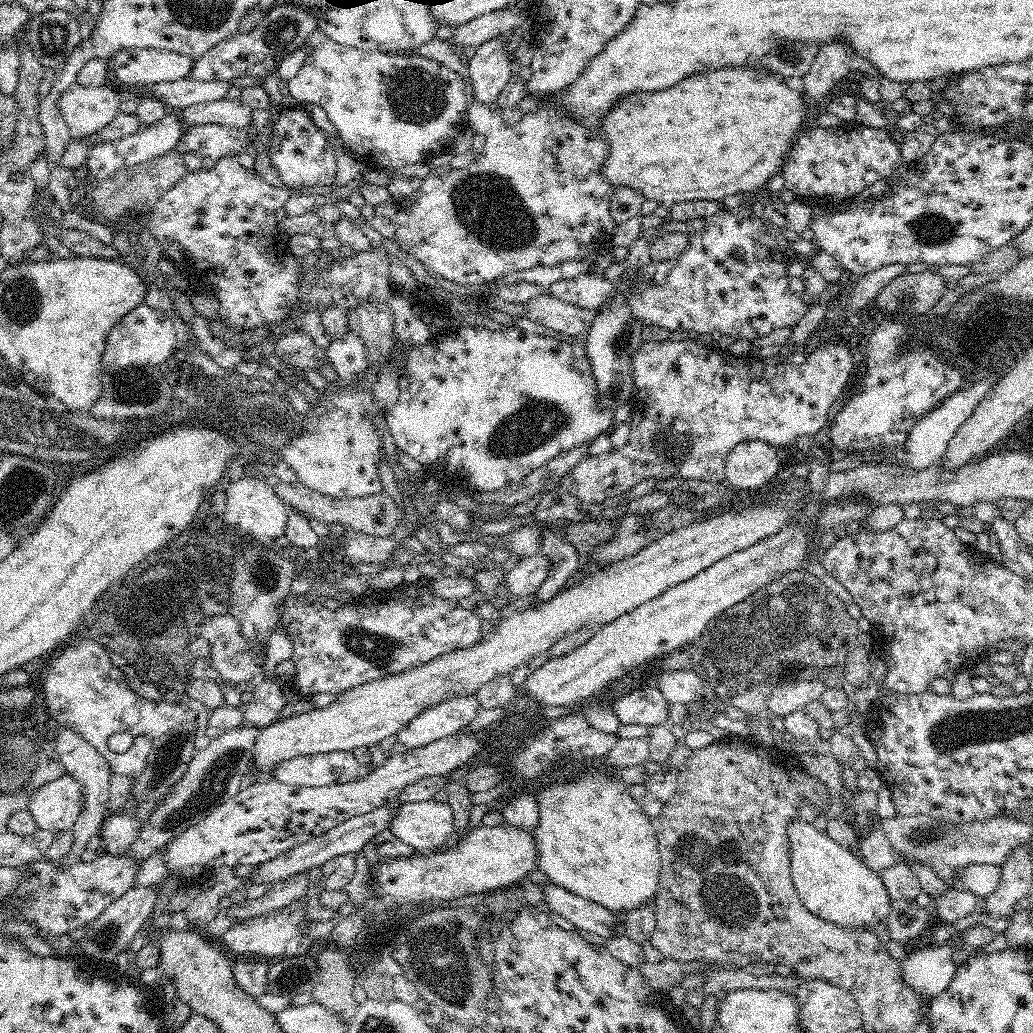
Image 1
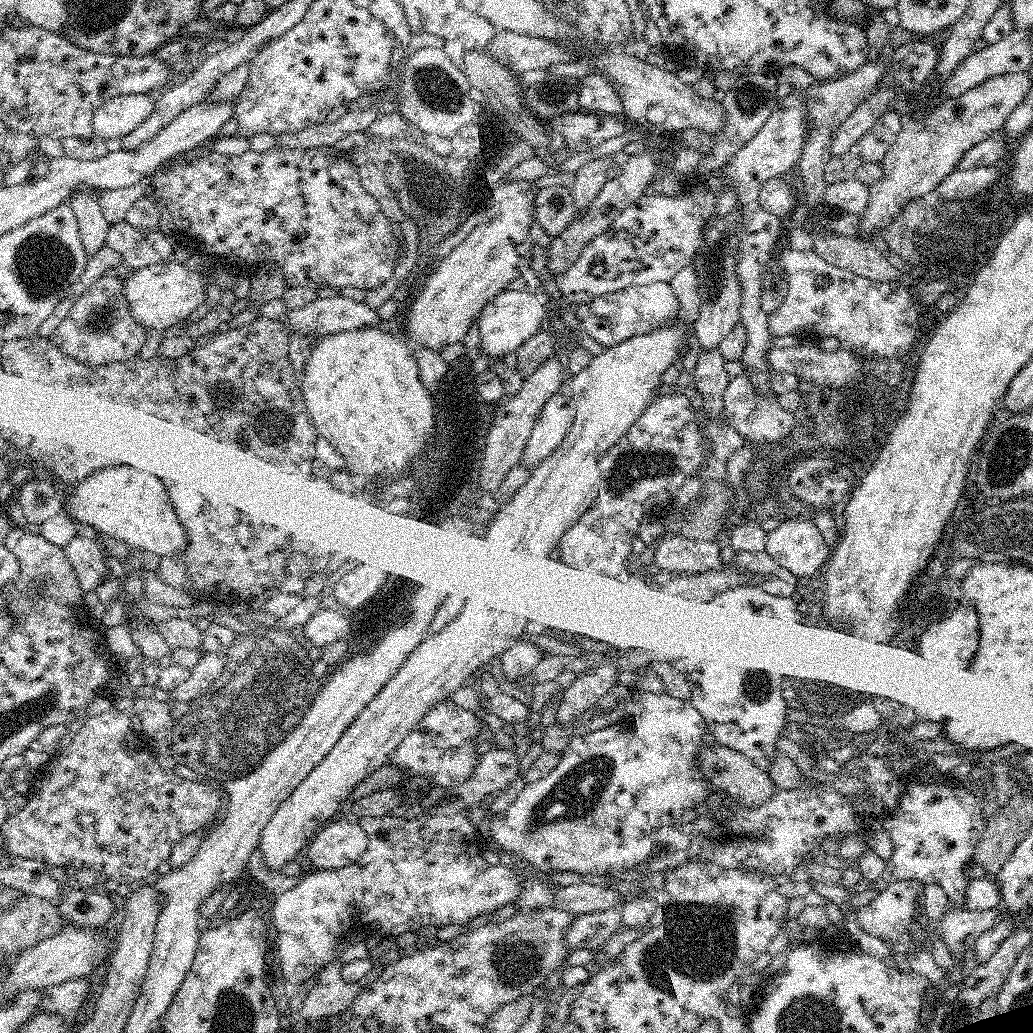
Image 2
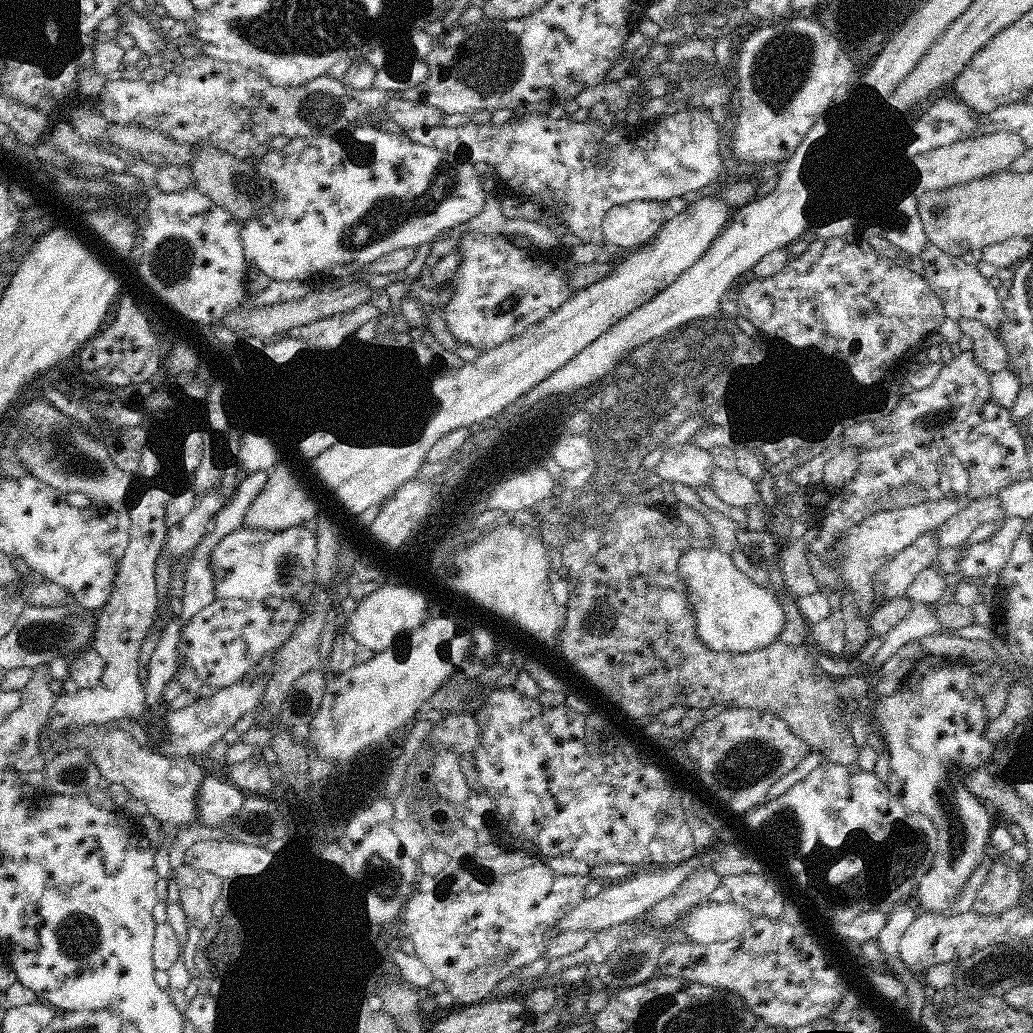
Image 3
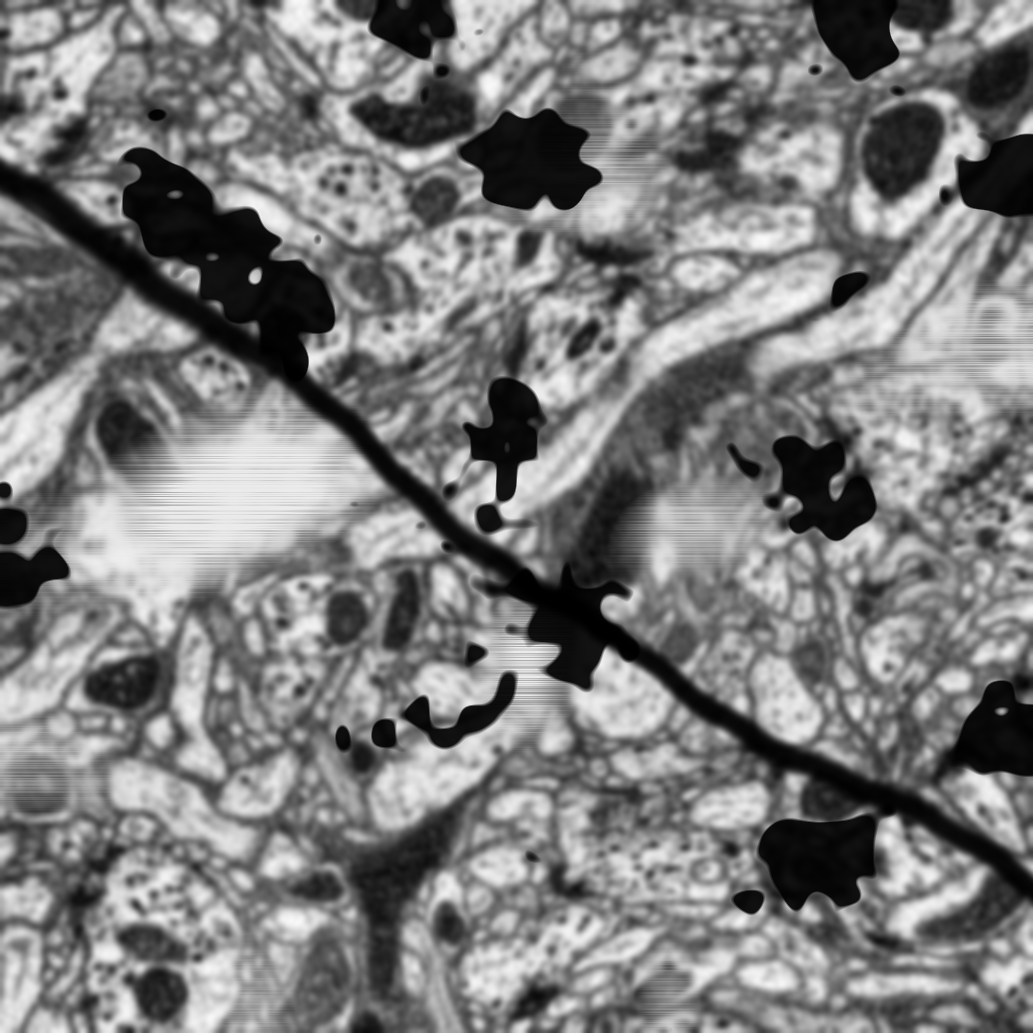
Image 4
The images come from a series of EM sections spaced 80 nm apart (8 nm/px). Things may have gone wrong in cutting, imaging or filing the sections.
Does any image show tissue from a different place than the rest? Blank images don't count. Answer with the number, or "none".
none

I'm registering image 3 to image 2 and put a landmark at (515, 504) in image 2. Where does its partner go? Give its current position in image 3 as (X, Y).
(385, 481)

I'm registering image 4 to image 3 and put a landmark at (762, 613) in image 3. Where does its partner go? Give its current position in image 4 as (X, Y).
(813, 711)

